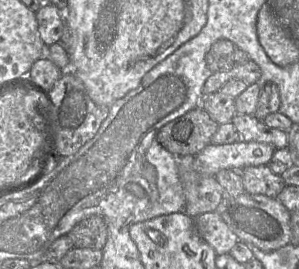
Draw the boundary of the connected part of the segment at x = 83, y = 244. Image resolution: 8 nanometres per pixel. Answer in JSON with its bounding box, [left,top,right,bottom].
[67,216,108,250]

